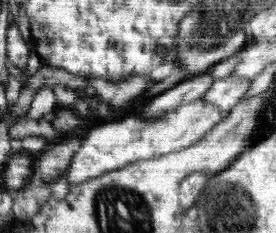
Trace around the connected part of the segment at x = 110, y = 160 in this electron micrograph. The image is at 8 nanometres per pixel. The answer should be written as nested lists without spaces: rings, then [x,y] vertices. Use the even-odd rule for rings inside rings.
[[[196,99],[166,111],[157,119],[142,119],[139,113],[132,113],[120,121],[93,127],[83,138],[78,151],[71,158],[70,166],[67,167],[69,184],[74,186],[102,174],[120,170],[126,165],[136,164],[141,160],[154,160],[156,157],[188,148],[200,142],[209,130],[222,122],[225,115],[218,106]]]

